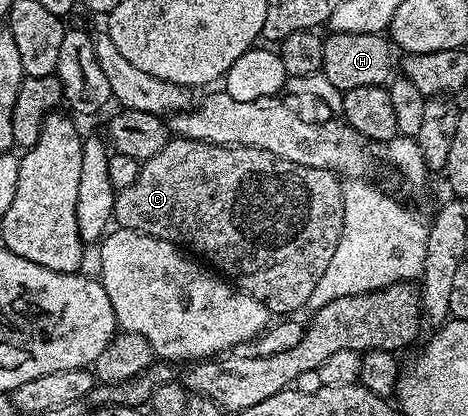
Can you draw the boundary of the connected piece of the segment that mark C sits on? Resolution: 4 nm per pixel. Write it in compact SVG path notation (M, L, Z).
M177 136L159 152L155 152L155 156L151 156L146 162L140 163L136 180L127 188L120 190L114 197L113 216L116 225L121 225L118 227L122 231L134 230L140 234L162 238L172 242L178 248L184 247L186 251L192 252L198 259L204 260L210 267L220 271L237 289L255 296L255 300L259 300L269 309L270 315L293 316L296 315L293 314L296 310L302 309L304 311L308 307L311 292L315 292L315 284L319 284L319 276L323 276L323 272L327 272L327 268L331 264L331 256L335 256L335 248L339 248L339 236L343 232L344 207L342 179L331 170L311 168L303 164L291 164L291 160L274 158L271 152L259 148L213 146L209 142L196 142L190 138Z

